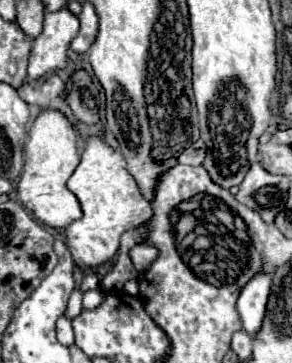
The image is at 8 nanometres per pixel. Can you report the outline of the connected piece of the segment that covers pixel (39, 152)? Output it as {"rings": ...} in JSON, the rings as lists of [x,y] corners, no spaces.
{"rings":[[[42,108],[28,130],[28,140],[24,146],[24,172],[18,182],[18,198],[42,224],[52,228],[66,228],[70,222],[82,216],[78,198],[66,186],[80,162],[78,136],[80,134],[76,126],[54,108]]]}

